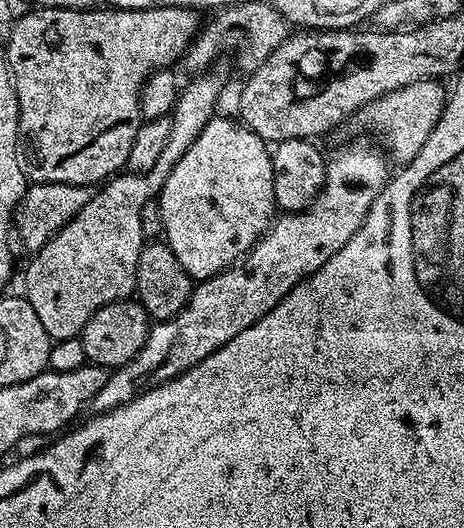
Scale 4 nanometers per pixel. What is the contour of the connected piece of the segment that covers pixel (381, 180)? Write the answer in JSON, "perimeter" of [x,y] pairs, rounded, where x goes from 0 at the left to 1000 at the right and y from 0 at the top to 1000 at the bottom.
{"perimeter":[[[756,278],[750,286],[726,288],[716,301],[711,295],[703,303],[705,326],[688,371],[655,400],[603,405],[530,483],[496,506],[470,513],[459,525],[435,530],[414,549],[412,566],[399,585],[390,585],[390,593],[381,593],[371,604],[336,610],[317,634],[313,653],[304,653],[304,669],[295,669],[295,676],[287,676],[272,691],[250,695],[233,708],[226,729],[218,729],[218,744],[209,744],[209,752],[200,752],[192,765],[194,777],[203,784],[224,786],[228,778],[267,771],[304,744],[416,699],[433,684],[442,684],[450,669],[476,661],[485,646],[502,646],[502,638],[511,638],[519,623],[537,623],[537,616],[563,608],[571,593],[586,589],[651,528],[668,528],[675,517],[683,517],[692,502],[700,502],[700,494],[709,494],[709,487],[718,487],[718,479],[735,473],[752,449],[761,449],[761,441],[778,434],[795,396],[834,354],[834,309],[838,311],[836,295],[823,284],[797,286],[791,278]]]}

